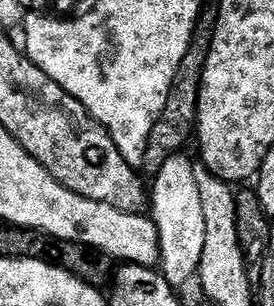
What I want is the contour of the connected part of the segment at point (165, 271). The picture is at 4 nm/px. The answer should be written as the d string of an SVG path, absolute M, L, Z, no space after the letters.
M181 152L167 158L162 168L155 170L152 186L150 182L150 217L158 228L160 241L158 270L174 288L181 288L197 277L206 244L206 221L202 216L195 165L186 155Z

